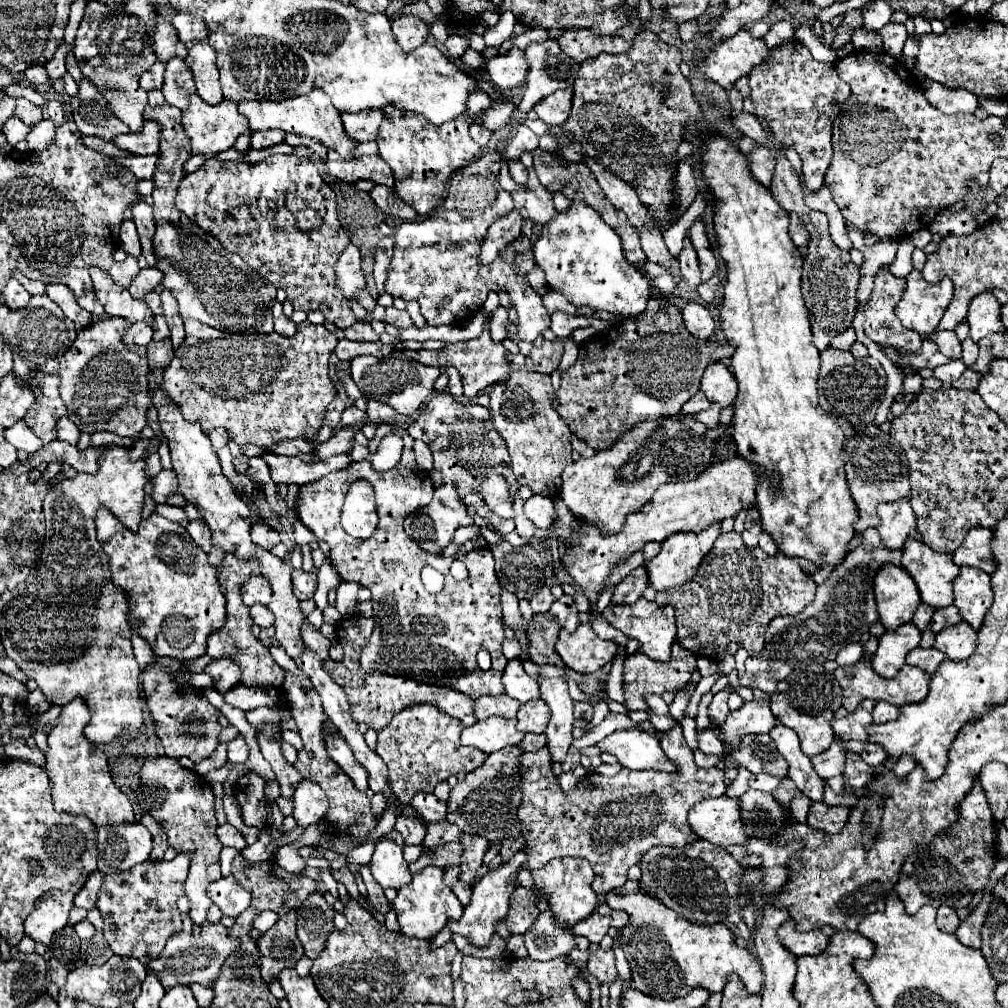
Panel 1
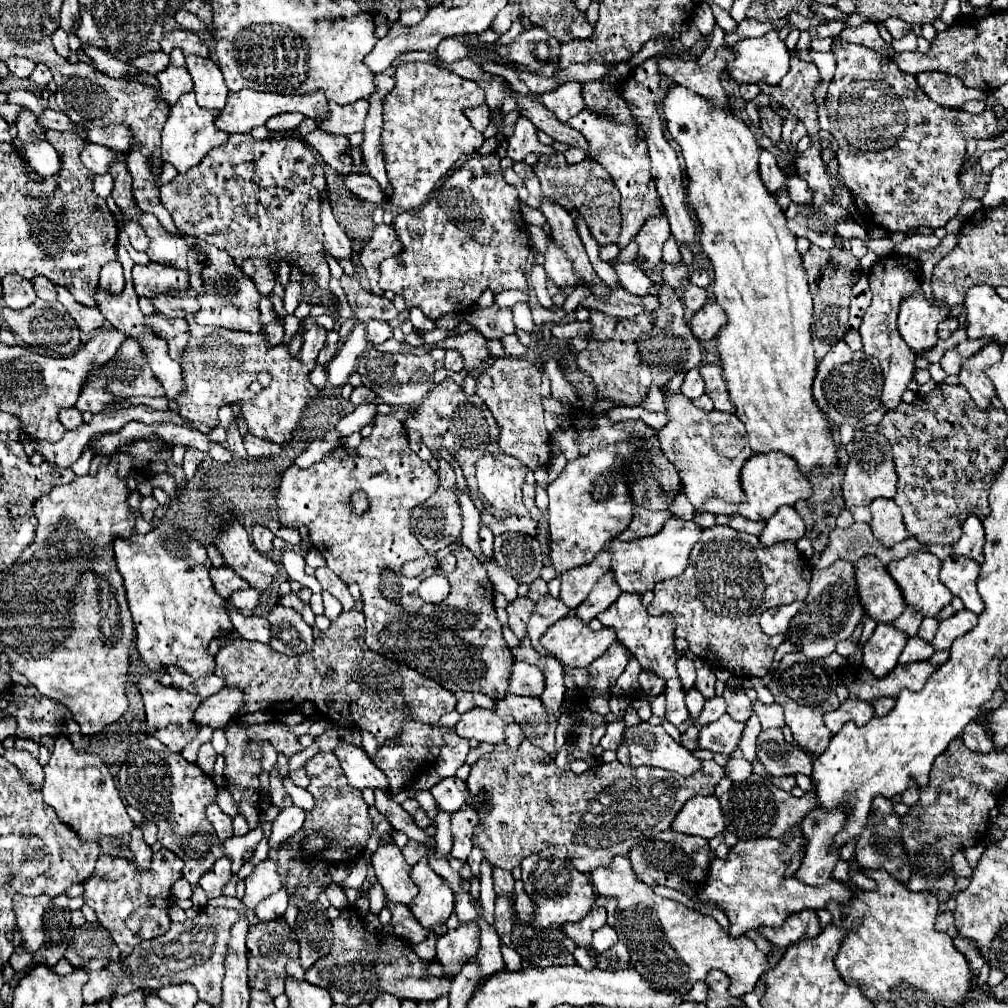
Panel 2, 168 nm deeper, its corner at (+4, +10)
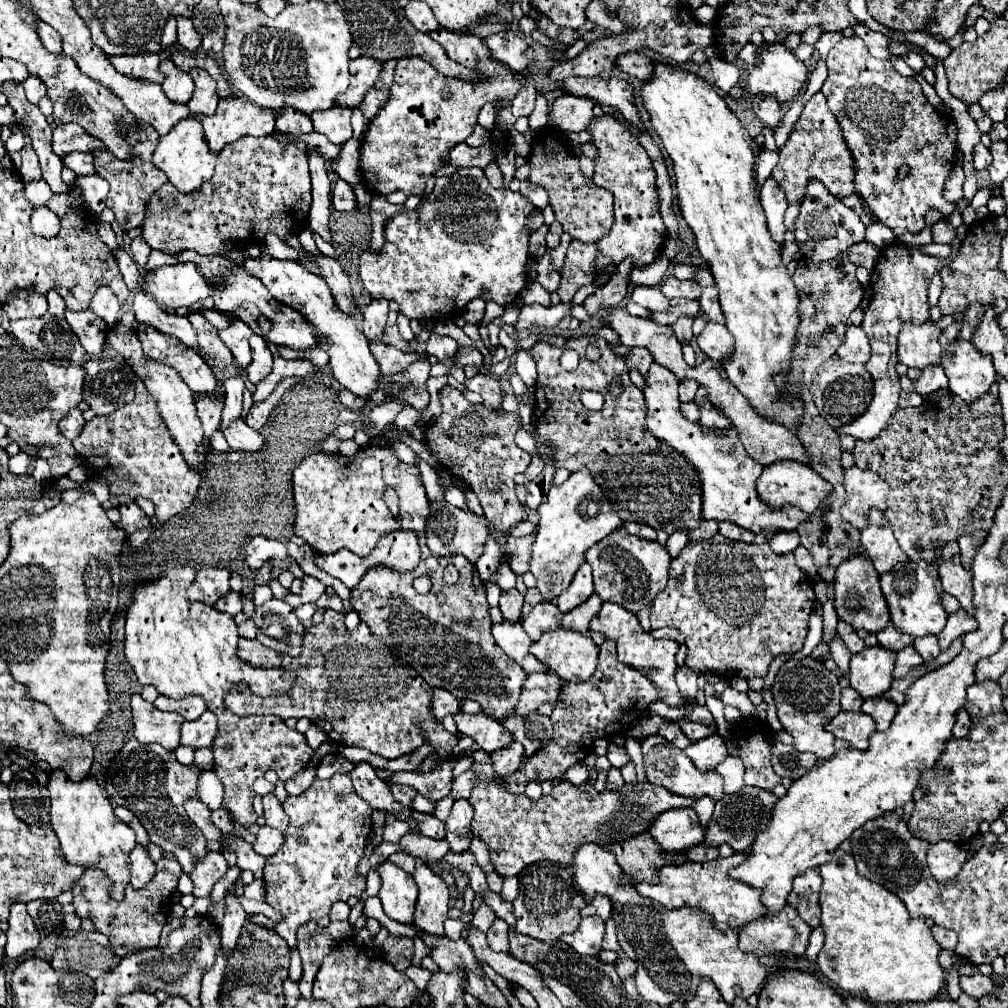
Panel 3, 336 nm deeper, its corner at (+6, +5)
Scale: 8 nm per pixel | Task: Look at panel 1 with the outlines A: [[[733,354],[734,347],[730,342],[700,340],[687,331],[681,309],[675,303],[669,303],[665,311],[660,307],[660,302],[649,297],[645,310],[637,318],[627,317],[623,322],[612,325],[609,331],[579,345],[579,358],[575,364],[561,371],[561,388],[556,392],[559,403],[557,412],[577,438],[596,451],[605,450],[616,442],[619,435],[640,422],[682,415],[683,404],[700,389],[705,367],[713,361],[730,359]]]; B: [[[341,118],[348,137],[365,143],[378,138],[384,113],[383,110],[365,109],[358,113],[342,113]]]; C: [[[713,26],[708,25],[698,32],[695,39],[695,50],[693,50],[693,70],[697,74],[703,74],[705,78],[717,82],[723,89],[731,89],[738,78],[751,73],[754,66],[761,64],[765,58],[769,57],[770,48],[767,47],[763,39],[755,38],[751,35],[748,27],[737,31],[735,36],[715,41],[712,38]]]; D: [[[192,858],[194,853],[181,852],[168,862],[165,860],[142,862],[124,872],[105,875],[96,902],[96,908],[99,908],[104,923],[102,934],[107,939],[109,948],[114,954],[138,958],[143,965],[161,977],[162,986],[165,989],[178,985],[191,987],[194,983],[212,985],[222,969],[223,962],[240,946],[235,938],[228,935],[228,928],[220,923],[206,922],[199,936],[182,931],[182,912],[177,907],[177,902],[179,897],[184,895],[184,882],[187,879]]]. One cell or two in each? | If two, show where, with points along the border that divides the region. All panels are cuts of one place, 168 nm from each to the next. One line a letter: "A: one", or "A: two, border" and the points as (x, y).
A: one
B: one
C: one
D: two, border (181, 931), (176, 932), (165, 943), (158, 957), (146, 965)

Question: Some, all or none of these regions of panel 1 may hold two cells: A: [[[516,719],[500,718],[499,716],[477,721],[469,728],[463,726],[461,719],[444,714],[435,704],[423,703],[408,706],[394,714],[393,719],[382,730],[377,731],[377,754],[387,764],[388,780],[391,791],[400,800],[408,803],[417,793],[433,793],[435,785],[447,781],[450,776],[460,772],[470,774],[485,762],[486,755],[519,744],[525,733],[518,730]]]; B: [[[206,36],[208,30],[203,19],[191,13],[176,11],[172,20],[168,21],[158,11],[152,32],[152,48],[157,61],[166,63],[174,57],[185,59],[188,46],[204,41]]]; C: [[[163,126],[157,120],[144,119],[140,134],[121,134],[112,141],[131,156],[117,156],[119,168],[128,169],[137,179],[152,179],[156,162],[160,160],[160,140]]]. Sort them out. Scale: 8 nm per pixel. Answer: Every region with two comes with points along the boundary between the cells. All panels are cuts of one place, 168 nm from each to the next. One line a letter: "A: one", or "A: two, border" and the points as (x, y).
A: two, border (466, 727), (459, 735), (460, 742), (464, 746), (480, 749), (486, 754)
B: two, border (170, 21), (177, 33), (178, 39), (187, 46)
C: two, border (159, 153), (145, 154), (131, 155)

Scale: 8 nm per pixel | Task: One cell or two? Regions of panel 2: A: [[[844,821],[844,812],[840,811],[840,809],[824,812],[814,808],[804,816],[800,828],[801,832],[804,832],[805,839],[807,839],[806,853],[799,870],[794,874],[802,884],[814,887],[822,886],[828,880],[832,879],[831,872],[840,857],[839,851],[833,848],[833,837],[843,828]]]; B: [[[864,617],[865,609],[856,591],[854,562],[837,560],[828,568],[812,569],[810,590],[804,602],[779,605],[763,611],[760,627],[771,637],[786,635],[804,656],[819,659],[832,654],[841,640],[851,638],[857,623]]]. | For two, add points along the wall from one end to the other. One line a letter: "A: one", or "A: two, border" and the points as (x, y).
A: one
B: one

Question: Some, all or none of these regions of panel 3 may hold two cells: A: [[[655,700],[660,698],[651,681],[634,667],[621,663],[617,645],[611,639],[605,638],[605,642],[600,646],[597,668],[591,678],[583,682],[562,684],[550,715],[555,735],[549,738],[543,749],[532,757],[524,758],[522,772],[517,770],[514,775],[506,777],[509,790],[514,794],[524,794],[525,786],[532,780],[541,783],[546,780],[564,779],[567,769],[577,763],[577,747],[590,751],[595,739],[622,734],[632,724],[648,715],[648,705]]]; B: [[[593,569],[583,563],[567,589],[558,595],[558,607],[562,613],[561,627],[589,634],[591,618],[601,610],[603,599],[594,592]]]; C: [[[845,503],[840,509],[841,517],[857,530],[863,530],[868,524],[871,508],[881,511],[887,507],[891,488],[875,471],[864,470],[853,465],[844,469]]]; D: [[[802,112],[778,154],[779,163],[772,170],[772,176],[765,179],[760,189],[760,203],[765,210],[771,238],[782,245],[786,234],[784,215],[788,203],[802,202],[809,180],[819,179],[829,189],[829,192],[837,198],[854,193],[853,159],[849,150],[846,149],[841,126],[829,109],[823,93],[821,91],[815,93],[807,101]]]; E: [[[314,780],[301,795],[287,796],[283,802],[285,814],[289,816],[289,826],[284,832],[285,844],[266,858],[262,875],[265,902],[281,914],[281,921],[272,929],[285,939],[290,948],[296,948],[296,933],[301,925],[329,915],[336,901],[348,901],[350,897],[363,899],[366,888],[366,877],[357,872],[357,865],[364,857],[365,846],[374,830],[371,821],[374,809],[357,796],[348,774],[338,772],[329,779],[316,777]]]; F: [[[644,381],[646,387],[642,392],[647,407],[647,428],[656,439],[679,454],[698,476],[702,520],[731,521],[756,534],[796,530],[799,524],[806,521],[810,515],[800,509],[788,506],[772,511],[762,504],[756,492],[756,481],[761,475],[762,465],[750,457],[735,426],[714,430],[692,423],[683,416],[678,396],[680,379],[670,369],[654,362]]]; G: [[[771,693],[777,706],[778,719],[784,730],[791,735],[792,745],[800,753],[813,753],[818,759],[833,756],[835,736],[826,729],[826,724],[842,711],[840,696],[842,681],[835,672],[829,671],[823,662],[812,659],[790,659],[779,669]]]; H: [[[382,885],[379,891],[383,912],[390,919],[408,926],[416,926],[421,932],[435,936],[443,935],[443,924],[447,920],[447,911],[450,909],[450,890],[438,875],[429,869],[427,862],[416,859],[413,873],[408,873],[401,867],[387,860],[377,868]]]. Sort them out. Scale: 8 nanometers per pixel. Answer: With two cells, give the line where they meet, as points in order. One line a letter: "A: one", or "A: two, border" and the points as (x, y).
A: one
B: two, border (594, 592), (579, 604), (564, 614)
C: one
D: two, border (773, 176), (781, 189), (788, 202)
E: one
F: one
G: one
H: two, border (412, 873), (411, 876), (418, 889), (413, 911), (413, 924)

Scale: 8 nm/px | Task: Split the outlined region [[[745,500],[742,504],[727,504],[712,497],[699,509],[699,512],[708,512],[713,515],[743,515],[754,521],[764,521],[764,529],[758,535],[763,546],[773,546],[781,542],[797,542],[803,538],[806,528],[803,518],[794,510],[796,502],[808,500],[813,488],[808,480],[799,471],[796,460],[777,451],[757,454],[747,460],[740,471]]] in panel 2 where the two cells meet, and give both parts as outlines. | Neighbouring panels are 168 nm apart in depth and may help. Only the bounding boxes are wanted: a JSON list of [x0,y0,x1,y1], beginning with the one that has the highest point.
[[699,451,813,521],[758,506,805,546]]

